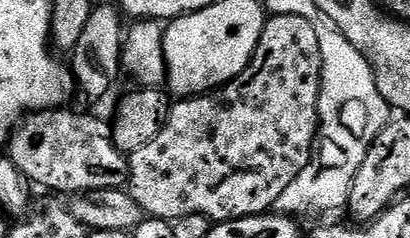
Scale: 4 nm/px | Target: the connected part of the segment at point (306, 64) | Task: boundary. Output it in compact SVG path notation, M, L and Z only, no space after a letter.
M271 16L263 25L263 33L259 39L257 50L253 54L253 58L249 62L249 66L245 66L245 70L241 70L241 74L237 74L237 78L230 80L228 84L222 88L216 88L214 92L209 92L201 96L192 96L190 98L179 98L171 105L171 113L165 122L165 126L161 130L161 134L157 134L157 138L153 138L153 142L149 142L149 146L141 146L141 150L130 153L129 156L129 191L131 197L137 202L137 206L141 206L141 210L147 216L156 216L162 220L174 222L177 218L185 218L185 214L205 214L212 222L222 222L225 220L240 220L246 216L261 216L270 213L275 208L277 198L281 198L281 194L285 194L285 190L289 190L291 183L297 178L297 174L301 174L301 170L305 170L305 166L311 160L311 150L315 147L315 134L319 131L319 91L323 85L323 42L321 39L320 29L315 29L316 25L310 20L301 18L300 16Z

